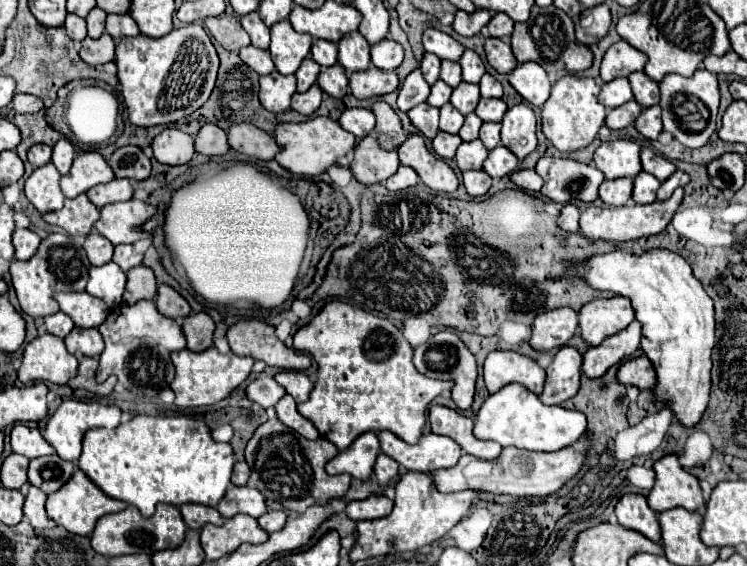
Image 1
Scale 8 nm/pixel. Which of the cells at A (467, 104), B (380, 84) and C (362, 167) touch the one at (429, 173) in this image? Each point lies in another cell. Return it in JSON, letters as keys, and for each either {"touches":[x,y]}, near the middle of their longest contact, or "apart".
{"A":"apart","B":"apart","C":{"touches":[398,157]}}

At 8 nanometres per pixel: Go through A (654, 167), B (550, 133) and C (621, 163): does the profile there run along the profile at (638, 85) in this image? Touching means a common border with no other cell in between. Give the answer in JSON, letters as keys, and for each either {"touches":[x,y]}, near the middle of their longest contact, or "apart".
{"A":"apart","B":"apart","C":"apart"}

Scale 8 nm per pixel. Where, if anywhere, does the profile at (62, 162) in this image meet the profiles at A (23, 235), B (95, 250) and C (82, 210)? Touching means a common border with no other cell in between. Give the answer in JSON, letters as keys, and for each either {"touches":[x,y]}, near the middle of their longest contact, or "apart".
{"A":"apart","B":"apart","C":"apart"}

